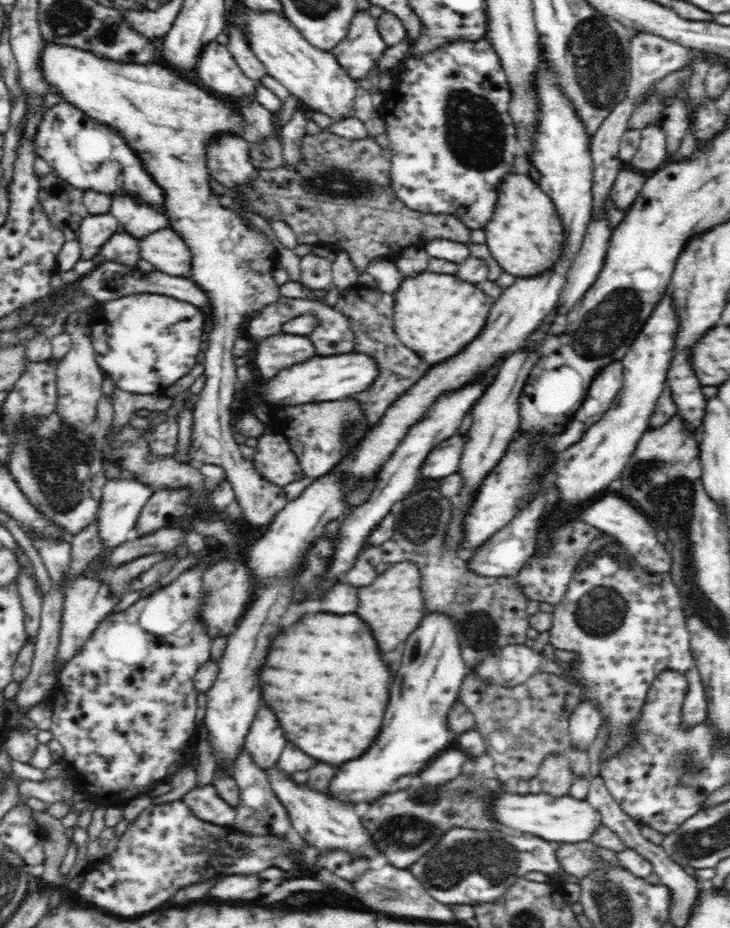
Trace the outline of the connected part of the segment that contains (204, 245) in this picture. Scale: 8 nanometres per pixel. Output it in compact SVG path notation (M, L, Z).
M44 42L41 70L45 80L62 97L62 101L70 102L78 110L82 111L92 120L100 124L106 124L118 132L123 140L126 140L130 149L136 151L146 167L146 171L152 175L154 182L163 189L165 198L165 213L169 218L169 224L185 241L186 246L192 252L190 279L192 279L206 293L212 309L212 330L208 334L208 346L204 353L204 374L206 381L203 389L197 395L197 401L192 408L193 425L191 432L191 444L188 452L189 464L192 460L200 464L214 464L222 466L226 472L227 481L232 485L235 499L242 507L243 516L252 525L266 525L273 521L277 512L280 512L288 498L284 493L284 487L268 482L262 478L254 466L253 461L248 461L240 453L239 443L232 435L230 422L234 418L232 401L238 395L238 382L236 367L238 361L232 354L234 342L241 336L242 324L252 312L258 312L266 308L280 298L280 286L274 281L272 271L278 262L278 253L270 238L264 232L258 231L252 225L241 218L233 208L224 208L214 195L208 179L210 178L207 167L206 142L212 140L218 134L243 134L245 122L240 109L230 101L216 98L202 88L198 88L198 80L190 82L184 75L174 72L174 68L166 68L162 64L116 64L108 60L96 58L92 52L86 52L84 48L74 48L64 44L52 44Z

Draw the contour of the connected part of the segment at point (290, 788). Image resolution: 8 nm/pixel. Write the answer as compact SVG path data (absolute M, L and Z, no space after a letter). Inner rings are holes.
M277 765L266 769L266 772L274 794L288 811L293 834L305 840L307 846L316 848L318 852L343 850L356 858L367 858L368 850L376 848L372 835L362 825L361 818L354 813L354 805L334 800L328 792L308 789L306 782L296 784L291 775L280 772Z

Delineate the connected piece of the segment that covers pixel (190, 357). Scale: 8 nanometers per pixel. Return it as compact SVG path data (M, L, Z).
M134 293L116 300L101 302L96 310L100 318L90 317L88 327L92 339L94 354L99 369L114 380L115 386L132 394L153 394L162 388L174 384L186 376L197 364L196 356L200 352L204 334L204 314L202 310L189 302L172 296L154 293Z

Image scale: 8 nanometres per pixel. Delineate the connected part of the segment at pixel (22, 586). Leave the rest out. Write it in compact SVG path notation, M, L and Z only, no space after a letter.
M22 565L14 583L18 585L18 591L20 591L20 597L22 598L26 634L34 641L36 636L38 636L38 628L40 628L40 614L43 598L41 598L38 589L35 587L36 583L34 579L26 575L26 571L24 571Z

